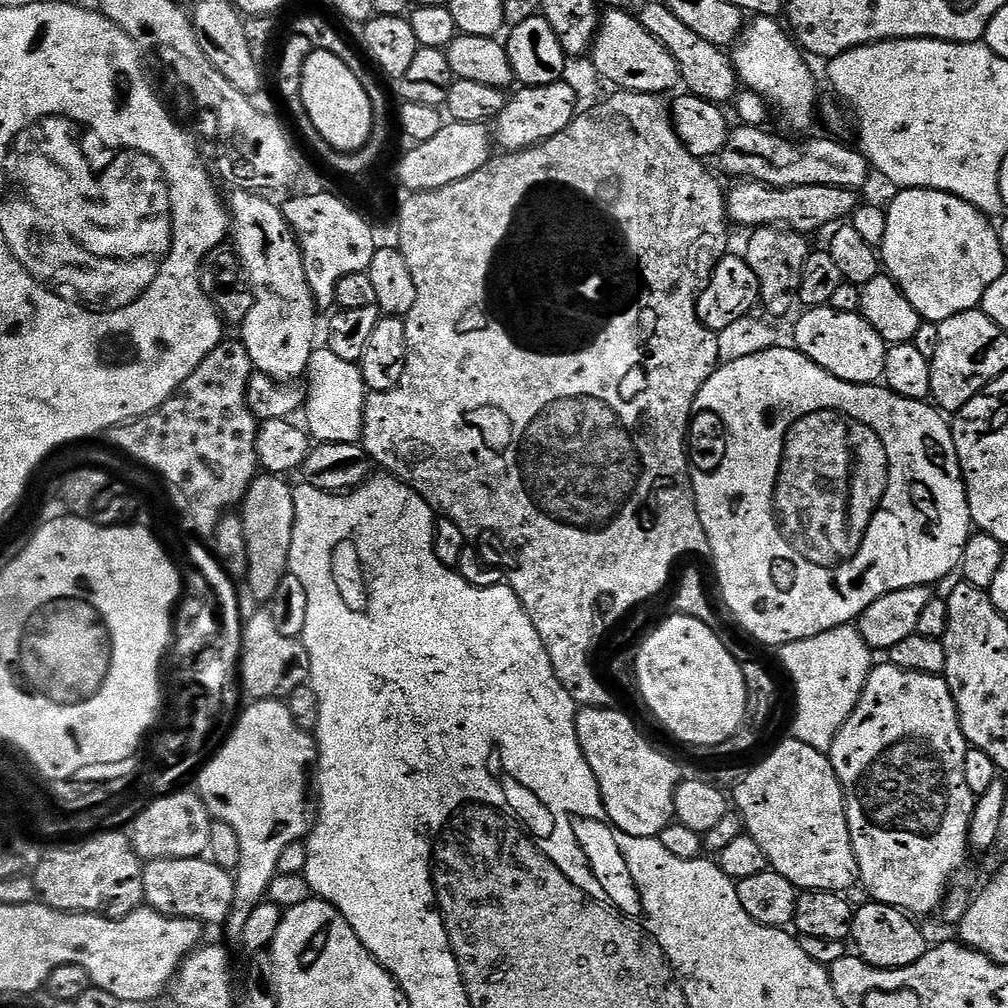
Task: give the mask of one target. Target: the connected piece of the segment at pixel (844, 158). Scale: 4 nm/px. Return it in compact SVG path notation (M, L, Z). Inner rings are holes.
M736 126L731 129L730 139L727 147L718 156L718 162L720 162L720 168L724 172L729 172L730 175L736 176L732 178L739 178L744 182L755 182L757 184L768 184L772 188L792 188L794 186L838 186L839 188L851 188L853 190L861 190L868 184L868 172L870 173L870 165L868 159L864 157L864 153L857 150L855 147L847 148L844 144L839 144L839 139L828 138L832 140L802 140L806 138L800 138L800 140L795 144L792 140L787 140L784 136L775 136L774 133L768 132L764 128L749 128L747 126Z

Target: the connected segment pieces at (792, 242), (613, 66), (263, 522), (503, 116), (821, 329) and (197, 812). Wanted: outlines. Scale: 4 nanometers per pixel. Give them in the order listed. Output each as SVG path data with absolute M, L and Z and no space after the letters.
M765 226L751 233L748 245L742 249L742 255L748 261L754 278L758 278L760 287L759 303L769 312L767 315L784 316L797 303L798 281L802 279L802 262L806 262L810 251L809 237L791 230L781 230L776 226Z
M608 10L599 17L598 27L590 45L590 57L596 72L605 76L617 89L625 92L651 92L665 94L675 84L681 83L678 62L640 24L635 15L628 10Z
M260 474L252 481L242 501L246 534L248 575L246 583L252 596L261 602L272 599L278 582L288 572L290 542L294 538L294 488L276 474Z
M562 79L550 82L546 86L517 87L505 99L504 109L496 115L495 147L504 152L520 152L523 148L532 148L536 144L554 138L554 134L562 134L562 130L566 130L566 126L570 126L572 119L578 115L576 88L568 83L567 79Z
M825 306L809 308L801 313L800 321L796 324L796 351L822 366L822 370L851 384L876 384L883 377L889 345L859 312L839 312Z
M173 790L157 796L136 816L130 827L130 839L141 861L158 858L203 857L208 851L210 826L213 819L195 791Z

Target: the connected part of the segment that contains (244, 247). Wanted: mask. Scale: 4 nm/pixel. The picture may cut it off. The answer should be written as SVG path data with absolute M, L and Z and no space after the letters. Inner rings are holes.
M236 190L231 194L233 196L227 197L226 200L226 207L230 213L230 240L236 243L234 251L240 257L240 266L244 269L244 274L248 277L248 286L252 290L252 305L244 323L239 325L239 339L246 346L252 359L253 369L257 373L281 382L299 381L307 373L308 363L318 344L316 341L318 305L306 282L306 272L296 236L292 233L292 227L286 222L283 211L277 205L275 208L264 197L267 195L257 194L252 190Z

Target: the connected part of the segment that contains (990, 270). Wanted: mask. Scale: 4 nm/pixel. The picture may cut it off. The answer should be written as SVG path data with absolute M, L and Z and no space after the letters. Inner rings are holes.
M905 188L895 195L892 205L886 208L888 229L883 244L878 248L887 275L900 287L902 294L910 298L910 306L918 310L921 321L940 325L946 318L954 318L954 314L979 309L982 294L986 294L986 286L990 286L990 282L994 282L994 278L1006 270L1006 254L1000 245L997 225L984 213L970 206L970 202L954 194L929 188Z

